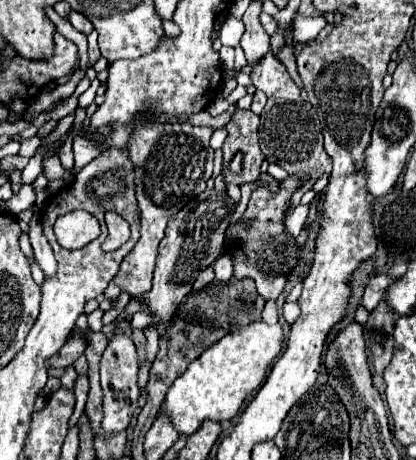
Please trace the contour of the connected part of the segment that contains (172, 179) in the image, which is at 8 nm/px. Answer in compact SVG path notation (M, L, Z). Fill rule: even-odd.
M152 123L152 125L136 125L136 131L130 139L128 151L130 161L136 173L136 199L140 207L142 227L140 239L134 249L124 257L120 271L110 281L104 295L114 299L122 291L134 291L134 295L144 295L152 287L152 273L156 267L158 243L164 237L166 221L172 213L178 213L192 197L206 189L206 181L212 175L212 157L214 149L210 147L210 127L194 127L190 123Z

